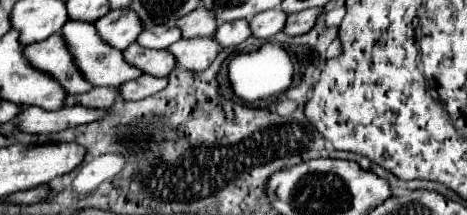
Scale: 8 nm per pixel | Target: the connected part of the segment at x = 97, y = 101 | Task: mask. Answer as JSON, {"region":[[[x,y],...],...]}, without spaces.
{"region":[[[92,87],[88,93],[72,95],[66,99],[66,105],[84,105],[90,109],[108,109],[116,99],[116,89],[112,87]]]}

